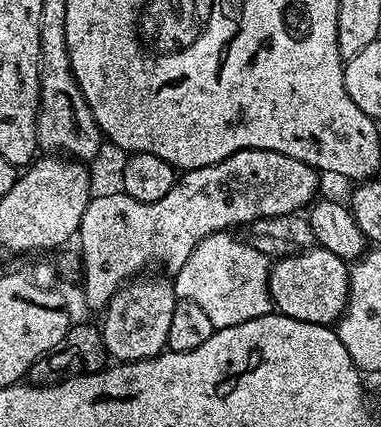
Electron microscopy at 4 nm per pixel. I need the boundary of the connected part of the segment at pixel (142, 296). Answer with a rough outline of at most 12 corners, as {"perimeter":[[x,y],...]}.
{"perimeter":[[167,278],[129,279],[100,332],[120,363],[167,348],[177,305]]}

